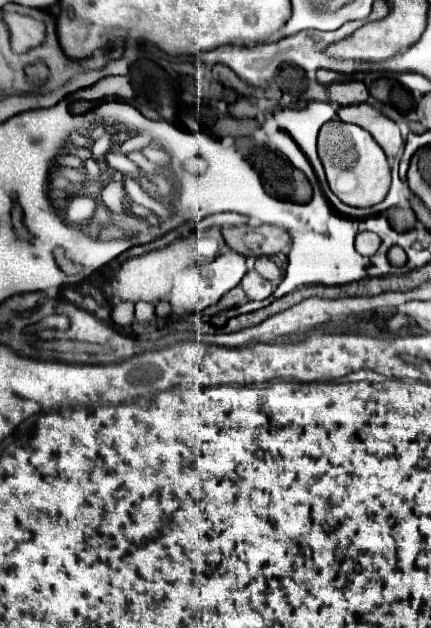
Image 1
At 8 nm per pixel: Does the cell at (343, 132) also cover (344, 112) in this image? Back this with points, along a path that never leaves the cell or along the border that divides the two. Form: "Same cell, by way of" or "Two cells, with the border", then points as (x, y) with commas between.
Two cells, with the border (340, 120), (345, 123), (358, 125), (365, 129), (365, 131), (368, 131), (390, 160)

